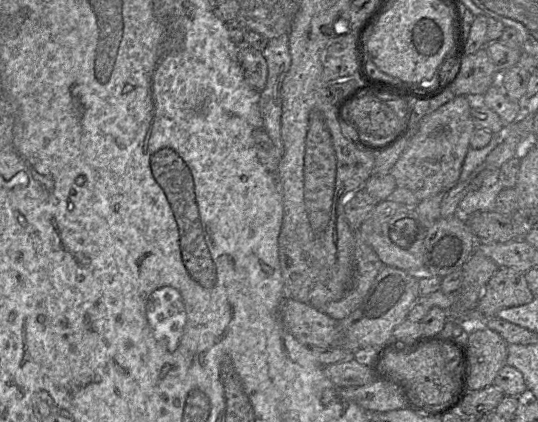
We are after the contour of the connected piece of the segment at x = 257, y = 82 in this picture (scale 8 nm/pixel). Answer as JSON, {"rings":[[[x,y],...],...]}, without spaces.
{"rings":[[[246,41],[237,43],[236,50],[247,83],[254,90],[261,92],[265,88],[268,74],[265,58]]]}

